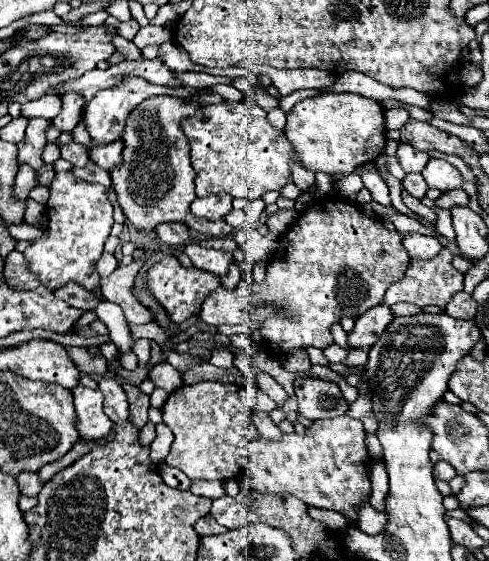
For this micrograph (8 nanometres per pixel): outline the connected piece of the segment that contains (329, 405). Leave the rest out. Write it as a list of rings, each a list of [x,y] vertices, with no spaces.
[[[298,378],[294,389],[298,412],[309,420],[341,416],[349,408],[335,382],[318,378]]]

